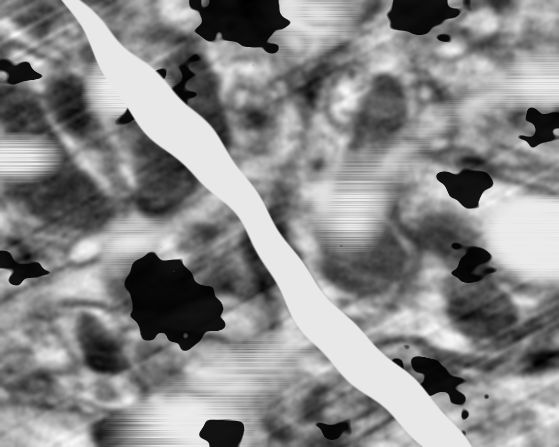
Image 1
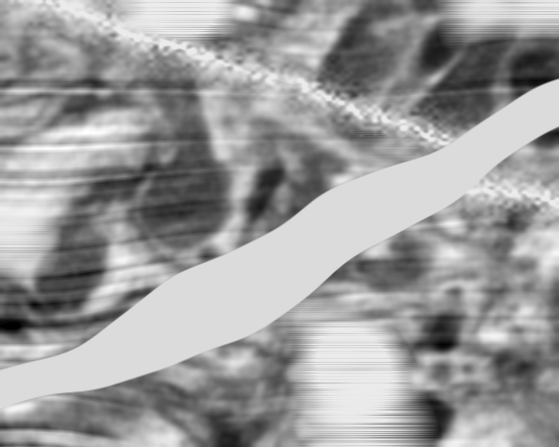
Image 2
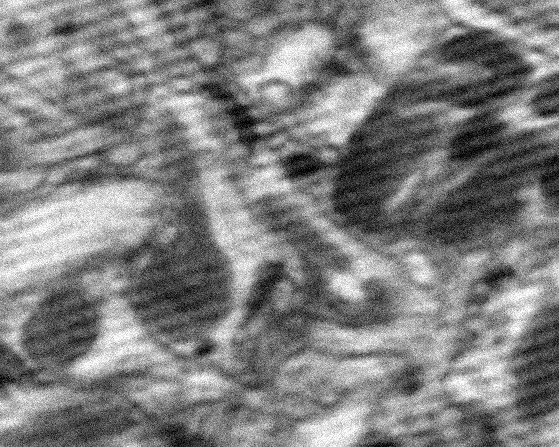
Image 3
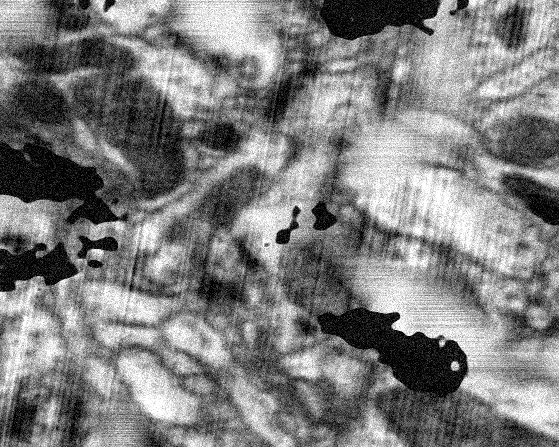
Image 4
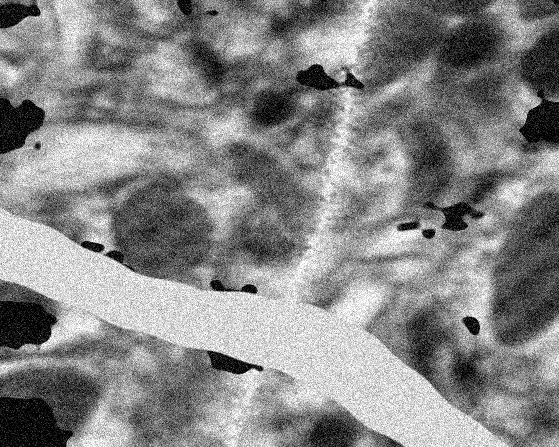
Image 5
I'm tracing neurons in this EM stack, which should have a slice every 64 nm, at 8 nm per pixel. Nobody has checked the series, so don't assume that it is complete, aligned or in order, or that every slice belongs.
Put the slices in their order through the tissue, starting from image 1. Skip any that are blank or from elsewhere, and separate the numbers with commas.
1, 2, 3, 4, 5

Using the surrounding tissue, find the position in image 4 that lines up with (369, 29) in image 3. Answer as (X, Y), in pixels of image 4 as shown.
(159, 0)

